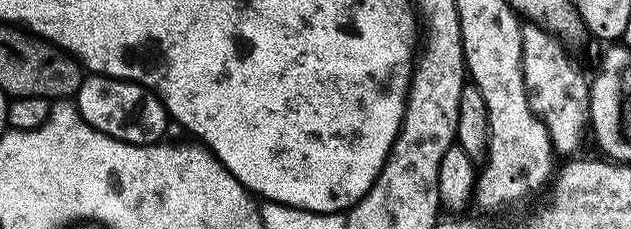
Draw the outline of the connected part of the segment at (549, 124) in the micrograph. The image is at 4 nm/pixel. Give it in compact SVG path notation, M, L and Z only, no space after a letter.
M529 24L521 31L521 71L525 81L525 91L533 115L539 118L549 133L549 140L558 155L573 156L587 138L589 117L590 83L573 67L566 47L552 38L545 30Z

